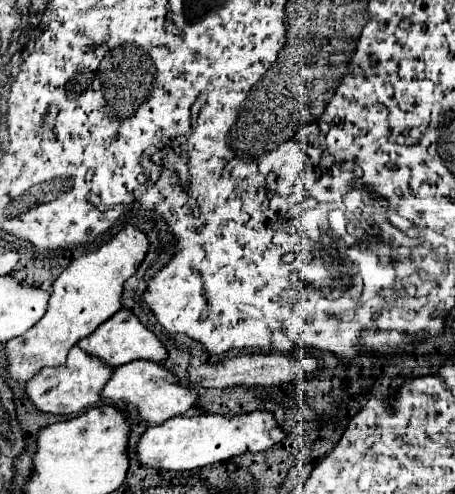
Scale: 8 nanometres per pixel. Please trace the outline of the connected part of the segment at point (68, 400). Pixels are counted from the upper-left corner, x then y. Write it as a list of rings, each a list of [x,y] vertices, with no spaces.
[[[74,346],[68,352],[68,362],[58,368],[46,368],[40,374],[36,374],[30,382],[26,382],[28,398],[34,402],[34,406],[48,414],[78,414],[90,406],[96,406],[100,402],[102,388],[110,380],[114,368],[104,364],[100,358],[90,356],[82,348]]]

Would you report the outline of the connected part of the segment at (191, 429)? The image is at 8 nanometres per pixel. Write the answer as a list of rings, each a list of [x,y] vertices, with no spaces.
[[[254,410],[248,414],[220,416],[176,416],[160,426],[152,426],[138,442],[138,460],[146,466],[160,470],[192,470],[216,462],[228,462],[246,452],[264,452],[284,440],[286,432],[278,426],[272,412]]]

